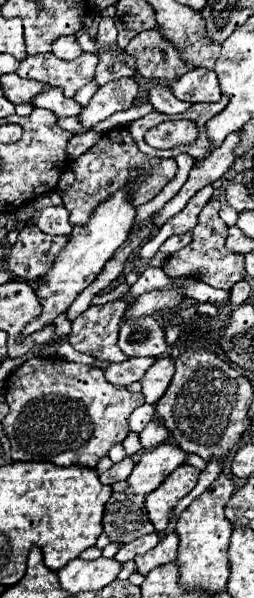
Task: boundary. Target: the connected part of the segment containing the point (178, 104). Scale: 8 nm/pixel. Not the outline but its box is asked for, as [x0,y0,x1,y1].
[149,84,191,116]

